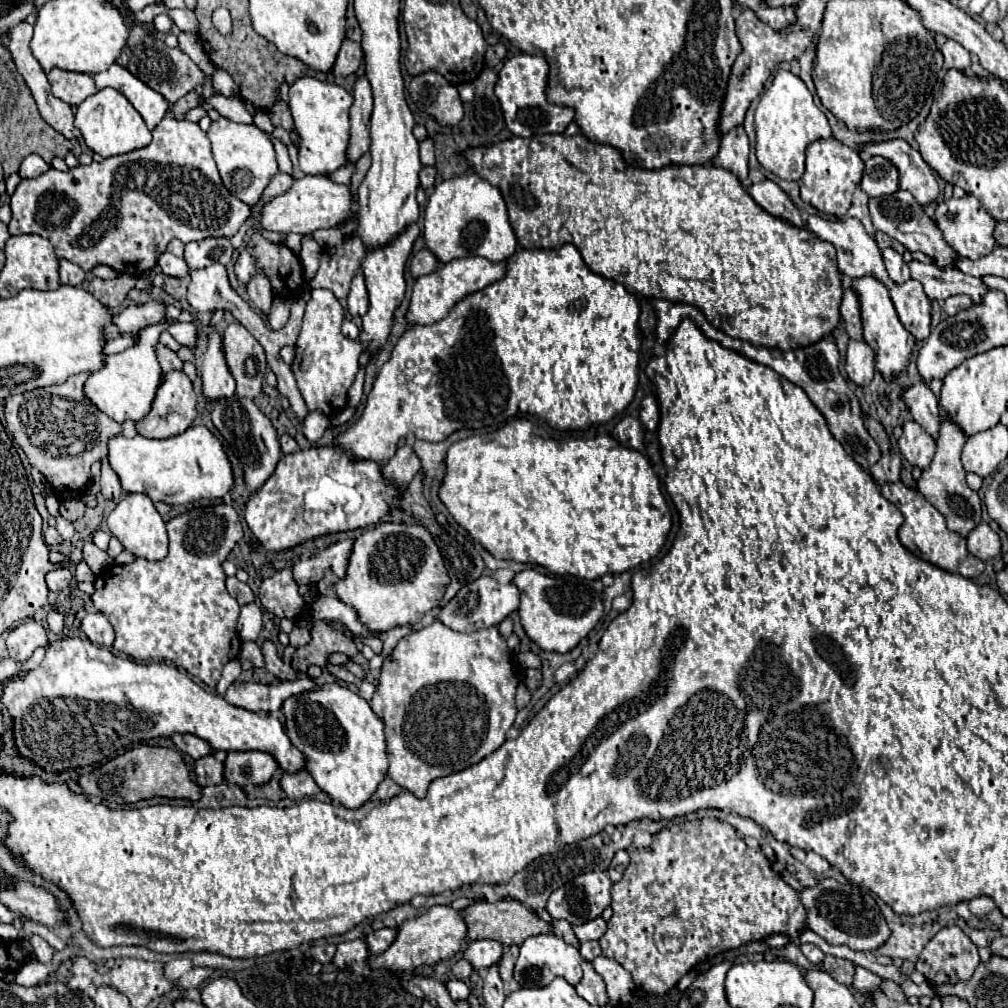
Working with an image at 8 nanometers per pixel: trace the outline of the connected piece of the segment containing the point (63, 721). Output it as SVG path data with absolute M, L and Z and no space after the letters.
M67 637L67 639L61 639L61 641L55 641L47 647L47 653L45 653L45 659L43 663L35 669L35 671L29 671L25 679L19 679L19 681L9 681L5 685L5 691L3 691L3 703L7 705L11 717L15 719L15 743L17 743L17 749L21 755L29 757L33 763L41 765L43 769L47 771L53 771L53 773L61 773L65 769L73 769L73 767L83 767L83 765L95 765L95 763L101 763L107 755L109 757L115 757L121 753L121 749L125 751L125 747L129 747L131 743L135 741L141 741L141 739L153 739L153 737L171 737L173 733L195 733L197 737L205 739L213 749L223 749L223 751L263 751L263 753L269 753L273 755L273 759L277 761L277 765L285 771L285 773L297 773L299 769L305 769L305 761L303 761L303 753L291 745L289 737L285 735L285 729L283 725L271 717L271 715L265 715L265 713L253 713L253 711L247 711L247 709L241 709L241 707L235 707L235 705L229 705L221 695L217 693L207 693L203 687L199 687L197 683L193 683L185 671L173 667L173 665L167 665L167 663L135 663L127 657L117 657L113 655L107 647L97 647L93 645L89 639L79 639L79 637Z

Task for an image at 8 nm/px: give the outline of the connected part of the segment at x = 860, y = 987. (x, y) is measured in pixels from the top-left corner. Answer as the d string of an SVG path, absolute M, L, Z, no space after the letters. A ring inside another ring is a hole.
M857 967L857 971L855 971L855 981L853 981L853 993L855 993L855 997L867 995L867 991L879 987L881 981L883 981L883 979L881 979L877 973L873 973L873 971L865 969L865 967Z

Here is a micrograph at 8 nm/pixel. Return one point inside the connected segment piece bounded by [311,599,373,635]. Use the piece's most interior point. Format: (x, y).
(327, 609)

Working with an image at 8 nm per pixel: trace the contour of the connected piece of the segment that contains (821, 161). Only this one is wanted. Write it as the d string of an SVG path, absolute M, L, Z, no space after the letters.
M819 139L807 147L807 161L805 161L805 173L799 181L801 185L801 199L821 213L843 217L847 209L851 207L853 191L859 187L859 181L863 177L863 161L859 153L845 143L837 139Z

